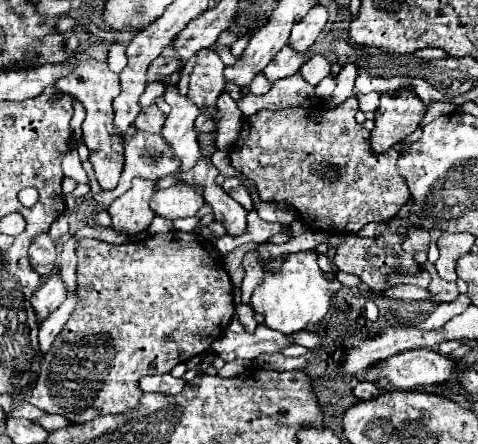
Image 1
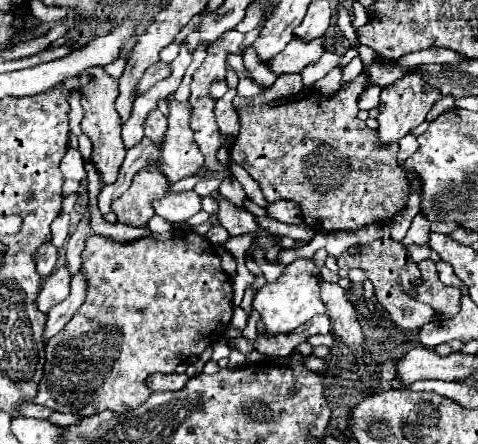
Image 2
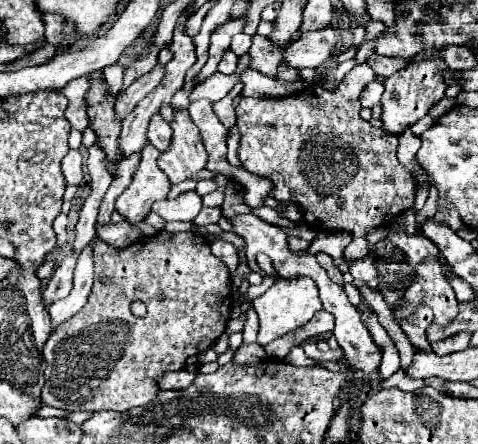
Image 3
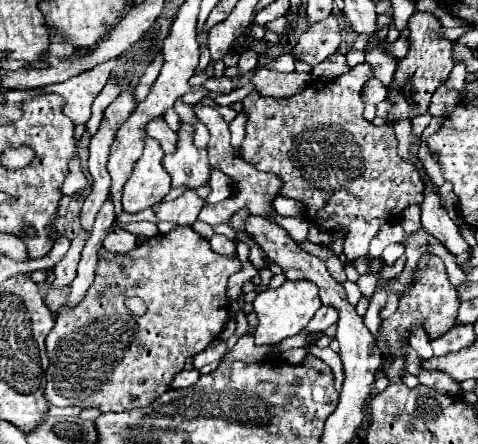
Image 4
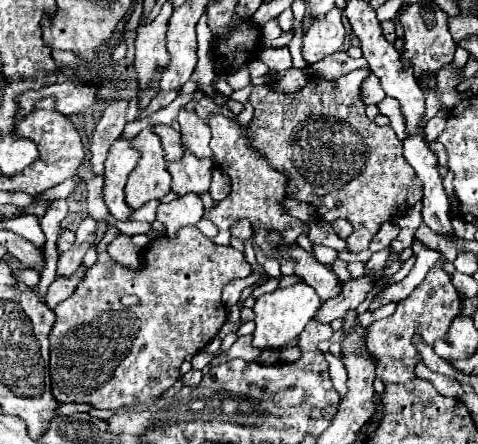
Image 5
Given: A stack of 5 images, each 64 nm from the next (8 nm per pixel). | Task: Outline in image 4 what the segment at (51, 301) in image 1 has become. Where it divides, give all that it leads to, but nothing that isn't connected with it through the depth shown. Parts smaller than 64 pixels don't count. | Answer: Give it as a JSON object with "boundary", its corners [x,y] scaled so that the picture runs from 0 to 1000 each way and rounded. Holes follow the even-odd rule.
{"boundary":[[[167,523],[163,536],[151,541],[146,563],[138,568],[138,577],[113,599],[113,622],[117,622],[113,635],[109,635],[113,649],[134,649],[134,644],[146,644],[151,640],[151,631],[159,622],[159,595],[167,586],[167,559],[176,559],[180,536],[184,532],[176,532],[176,523]]]}

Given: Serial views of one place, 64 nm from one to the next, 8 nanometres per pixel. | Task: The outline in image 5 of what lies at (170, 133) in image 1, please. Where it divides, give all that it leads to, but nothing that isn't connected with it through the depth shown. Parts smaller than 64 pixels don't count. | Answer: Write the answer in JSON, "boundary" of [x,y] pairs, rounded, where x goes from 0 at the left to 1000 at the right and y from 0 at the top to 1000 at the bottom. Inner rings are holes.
{"boundary":[[[385,338],[385,351],[368,365],[347,365],[347,378],[360,392],[360,428],[368,437],[435,432],[444,401],[439,356],[410,356],[397,338]]]}

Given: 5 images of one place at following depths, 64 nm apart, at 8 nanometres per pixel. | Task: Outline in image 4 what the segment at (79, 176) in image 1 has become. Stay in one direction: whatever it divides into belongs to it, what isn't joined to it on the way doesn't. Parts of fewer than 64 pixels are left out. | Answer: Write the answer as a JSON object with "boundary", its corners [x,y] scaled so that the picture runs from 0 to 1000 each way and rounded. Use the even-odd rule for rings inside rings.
{"boundary":[[[155,351],[144,363],[144,392],[136,401],[136,410],[128,423],[130,439],[153,439],[163,426],[188,421],[184,405],[176,396],[172,378],[167,378],[167,356]]]}

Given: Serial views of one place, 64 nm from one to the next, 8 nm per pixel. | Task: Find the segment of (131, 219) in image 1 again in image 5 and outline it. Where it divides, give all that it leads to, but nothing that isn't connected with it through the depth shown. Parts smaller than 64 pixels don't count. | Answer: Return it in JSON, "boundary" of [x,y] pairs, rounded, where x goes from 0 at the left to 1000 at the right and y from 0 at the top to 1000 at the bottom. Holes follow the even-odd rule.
{"boundary":[[[314,288],[297,293],[276,324],[297,351],[268,401],[264,455],[276,473],[289,473],[305,455],[335,450],[356,432],[356,392],[347,383],[335,311]]]}

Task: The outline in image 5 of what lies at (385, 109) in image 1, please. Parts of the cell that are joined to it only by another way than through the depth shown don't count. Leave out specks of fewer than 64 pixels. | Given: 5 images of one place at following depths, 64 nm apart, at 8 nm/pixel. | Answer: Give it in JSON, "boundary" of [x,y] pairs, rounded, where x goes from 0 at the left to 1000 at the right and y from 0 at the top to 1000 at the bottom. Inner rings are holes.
{"boundary":[[[862,9],[841,23],[841,59],[845,59],[845,117],[841,117],[841,144],[845,153],[866,158],[870,180],[879,185],[883,171],[912,171],[916,158],[950,135],[954,95],[941,81],[937,68],[937,36],[925,23],[908,23],[900,14]]]}

